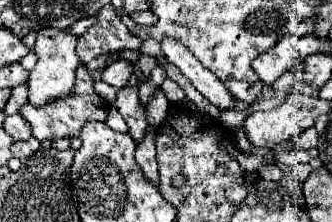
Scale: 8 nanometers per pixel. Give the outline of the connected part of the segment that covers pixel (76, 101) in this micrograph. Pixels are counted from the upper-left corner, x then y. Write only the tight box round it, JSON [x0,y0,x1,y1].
[20,64,110,142]

